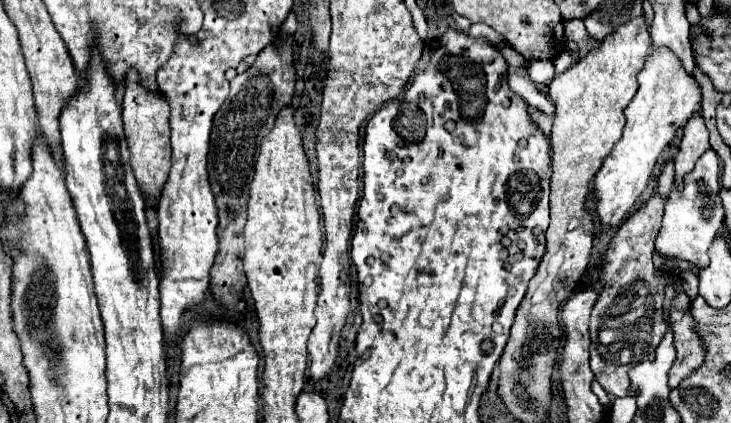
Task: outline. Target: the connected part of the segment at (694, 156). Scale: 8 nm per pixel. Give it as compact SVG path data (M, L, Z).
M700 114L692 116L688 120L688 124L684 126L684 138L680 144L680 152L674 160L674 168L676 168L676 176L674 176L674 186L680 188L684 176L688 172L692 172L696 160L710 148L708 144L708 130L704 126L704 120Z

